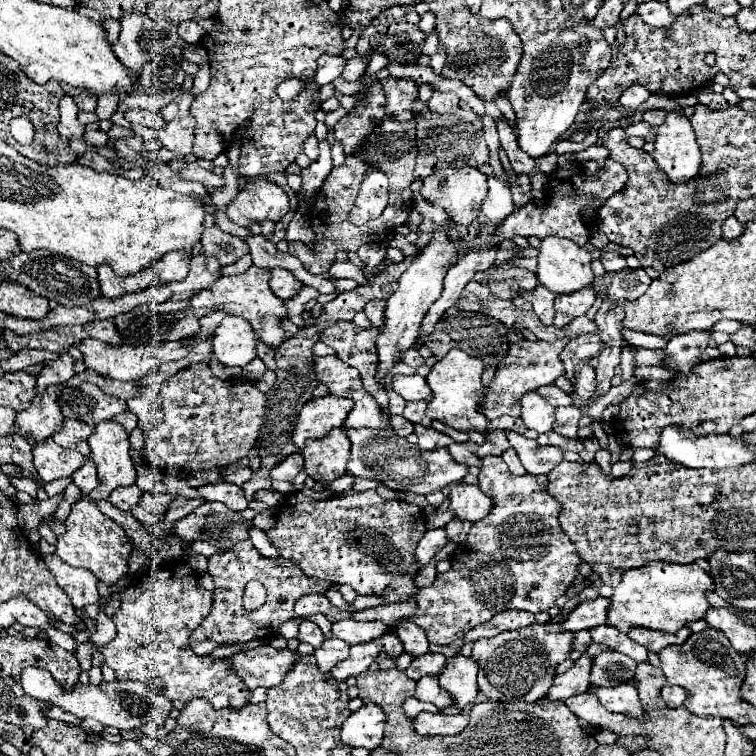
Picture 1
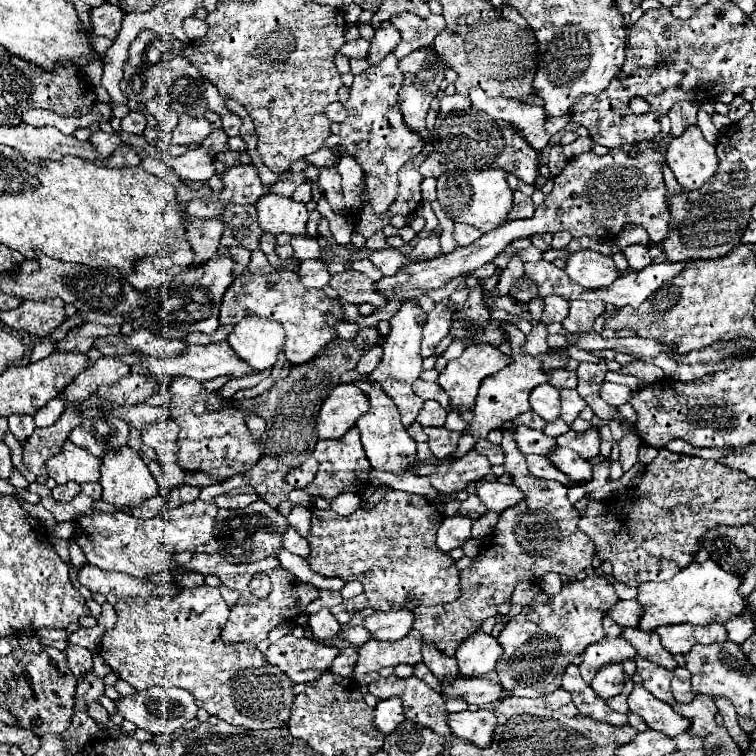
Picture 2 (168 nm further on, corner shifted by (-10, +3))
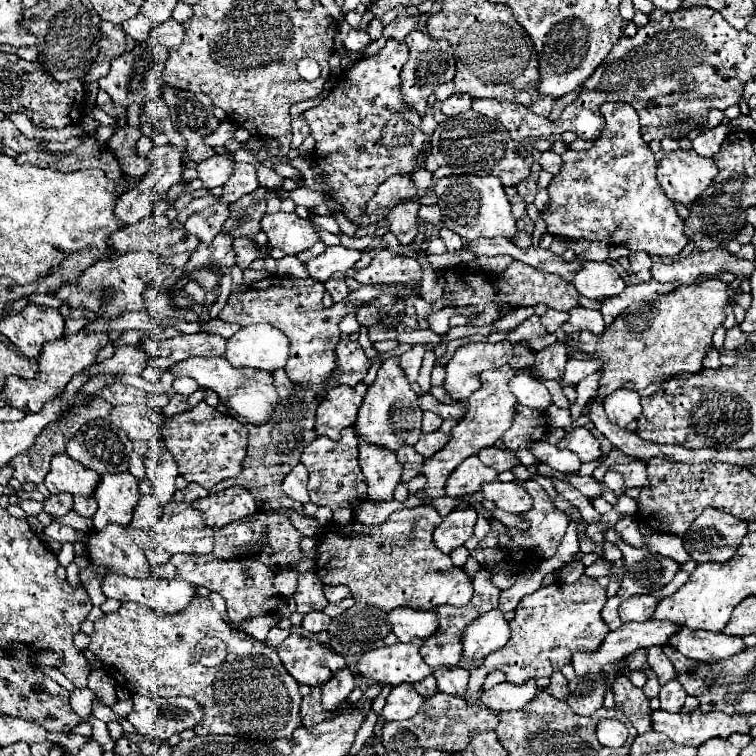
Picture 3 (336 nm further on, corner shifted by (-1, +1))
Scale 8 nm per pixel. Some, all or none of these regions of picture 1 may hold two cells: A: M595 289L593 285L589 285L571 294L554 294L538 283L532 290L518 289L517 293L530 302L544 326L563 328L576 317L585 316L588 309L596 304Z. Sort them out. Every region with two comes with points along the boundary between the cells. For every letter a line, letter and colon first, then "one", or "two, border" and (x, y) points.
A: two, border (557, 294), (554, 298), (553, 324)

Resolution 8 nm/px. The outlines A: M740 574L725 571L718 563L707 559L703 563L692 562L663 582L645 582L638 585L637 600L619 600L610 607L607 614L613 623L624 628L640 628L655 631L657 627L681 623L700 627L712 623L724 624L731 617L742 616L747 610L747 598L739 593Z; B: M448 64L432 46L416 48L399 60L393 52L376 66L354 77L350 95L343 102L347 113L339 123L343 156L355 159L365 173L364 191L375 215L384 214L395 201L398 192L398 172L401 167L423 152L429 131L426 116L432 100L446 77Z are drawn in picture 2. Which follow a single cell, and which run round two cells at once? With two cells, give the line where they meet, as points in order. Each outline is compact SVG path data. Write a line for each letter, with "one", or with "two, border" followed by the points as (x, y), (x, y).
A: two, border (636, 601), (643, 607), (640, 614), (639, 627)
B: two, border (399, 60), (398, 67), (402, 80), (397, 94), (398, 108), (405, 123), (425, 139)

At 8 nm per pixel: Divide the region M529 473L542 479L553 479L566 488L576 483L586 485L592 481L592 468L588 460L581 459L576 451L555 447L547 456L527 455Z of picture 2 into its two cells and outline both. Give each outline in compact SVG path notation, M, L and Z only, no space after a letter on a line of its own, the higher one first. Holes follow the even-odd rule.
M555 447L547 454L549 462L558 467L562 473L571 477L575 483L586 485L592 481L592 468L588 460L581 459L576 451L564 447Z
M536 454L527 455L527 466L529 473L534 475L534 477L547 480L553 479L565 485L566 488L576 484L571 477L562 473L558 467L555 467L555 465L549 462L549 457L547 456Z

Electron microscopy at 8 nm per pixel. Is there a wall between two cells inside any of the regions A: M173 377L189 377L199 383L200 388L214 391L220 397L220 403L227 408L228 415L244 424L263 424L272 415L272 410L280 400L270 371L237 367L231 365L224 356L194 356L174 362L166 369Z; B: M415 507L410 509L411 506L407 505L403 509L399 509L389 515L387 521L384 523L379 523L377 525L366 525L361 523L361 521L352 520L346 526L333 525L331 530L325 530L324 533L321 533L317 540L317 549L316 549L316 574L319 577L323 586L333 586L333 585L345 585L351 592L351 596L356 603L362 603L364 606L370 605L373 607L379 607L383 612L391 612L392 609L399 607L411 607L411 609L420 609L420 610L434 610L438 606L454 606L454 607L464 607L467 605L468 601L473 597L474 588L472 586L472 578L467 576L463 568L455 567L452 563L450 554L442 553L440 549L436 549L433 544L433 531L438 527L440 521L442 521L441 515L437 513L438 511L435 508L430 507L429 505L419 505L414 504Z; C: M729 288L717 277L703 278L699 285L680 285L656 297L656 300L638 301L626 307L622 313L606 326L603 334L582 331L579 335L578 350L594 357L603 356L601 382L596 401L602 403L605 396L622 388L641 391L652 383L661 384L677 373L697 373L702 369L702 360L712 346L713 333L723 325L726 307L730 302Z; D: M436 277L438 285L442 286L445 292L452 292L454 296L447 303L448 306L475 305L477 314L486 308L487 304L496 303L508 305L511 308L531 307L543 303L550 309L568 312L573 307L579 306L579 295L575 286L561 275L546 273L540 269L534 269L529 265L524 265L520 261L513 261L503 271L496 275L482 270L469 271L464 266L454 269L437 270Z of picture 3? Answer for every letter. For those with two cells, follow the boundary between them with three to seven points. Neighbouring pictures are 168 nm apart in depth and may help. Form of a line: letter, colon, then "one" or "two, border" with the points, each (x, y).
A: one
B: one
C: one
D: one

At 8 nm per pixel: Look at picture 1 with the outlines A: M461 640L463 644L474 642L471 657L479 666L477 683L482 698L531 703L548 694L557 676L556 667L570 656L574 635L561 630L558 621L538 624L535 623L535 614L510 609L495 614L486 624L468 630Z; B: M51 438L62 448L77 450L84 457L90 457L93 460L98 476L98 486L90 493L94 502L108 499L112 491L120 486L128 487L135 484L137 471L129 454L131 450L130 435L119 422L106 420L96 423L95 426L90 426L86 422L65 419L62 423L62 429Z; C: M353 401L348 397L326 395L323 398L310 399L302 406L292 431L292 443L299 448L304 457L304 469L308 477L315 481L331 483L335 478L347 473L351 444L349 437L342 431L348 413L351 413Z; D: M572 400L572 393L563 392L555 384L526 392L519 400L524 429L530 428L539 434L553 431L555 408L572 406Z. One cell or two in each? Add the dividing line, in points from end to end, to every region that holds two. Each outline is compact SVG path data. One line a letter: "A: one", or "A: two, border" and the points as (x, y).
A: two, border (534, 623), (519, 629), (502, 631), (489, 638), (483, 637), (474, 642)
B: two, border (93, 426), (91, 434), (87, 438), (90, 451), (89, 456)
C: two, border (341, 427), (334, 427), (321, 437), (311, 437), (300, 450)
D: two, border (534, 391), (537, 391), (554, 408)

